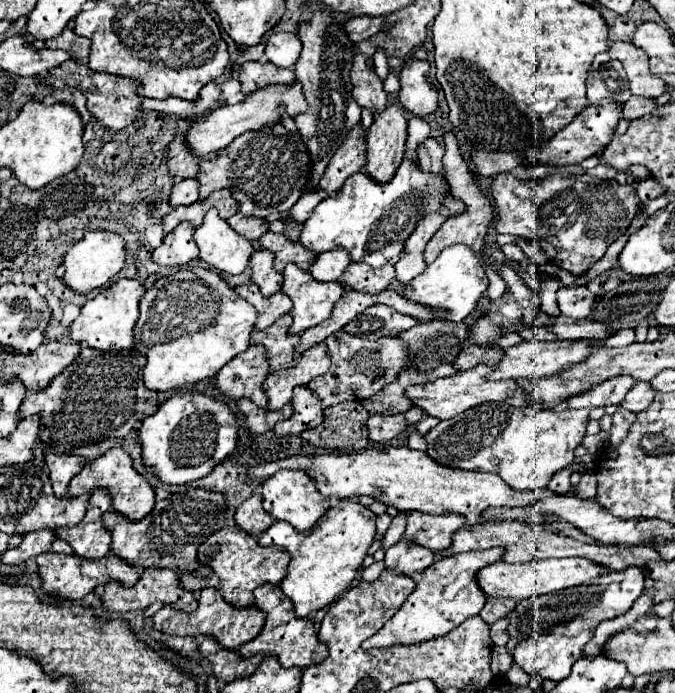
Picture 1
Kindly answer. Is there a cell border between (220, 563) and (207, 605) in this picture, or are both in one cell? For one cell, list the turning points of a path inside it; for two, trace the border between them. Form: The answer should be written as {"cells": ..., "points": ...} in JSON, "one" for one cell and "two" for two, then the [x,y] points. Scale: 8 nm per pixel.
{"cells":"two","points":[[198,595],[199,591],[202,591],[204,588],[216,589],[229,605],[236,608]]}

